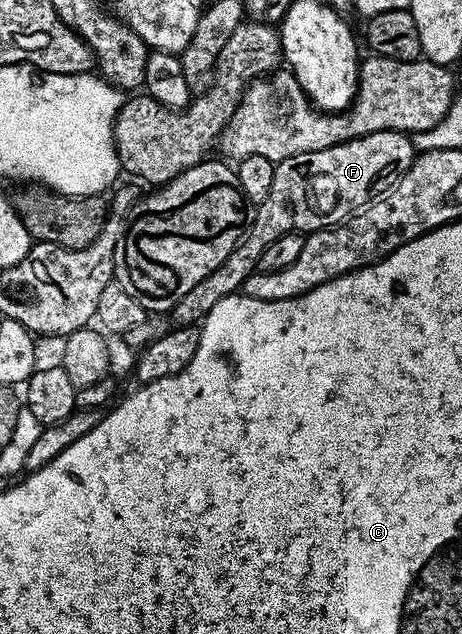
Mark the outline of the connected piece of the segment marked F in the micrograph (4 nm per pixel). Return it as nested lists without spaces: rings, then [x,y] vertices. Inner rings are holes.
[[[382,130],[317,152],[301,152],[275,163],[269,196],[258,203],[256,210],[259,211],[256,214],[254,211],[239,245],[217,264],[217,268],[213,268],[213,272],[209,272],[209,276],[205,276],[205,280],[201,280],[201,284],[193,284],[193,288],[181,296],[173,311],[174,321],[181,326],[202,323],[221,300],[242,291],[247,277],[259,269],[261,252],[265,252],[277,236],[320,230],[344,222],[356,210],[368,206],[373,199],[395,186],[397,180],[409,172],[416,153],[412,135],[402,130]]]

